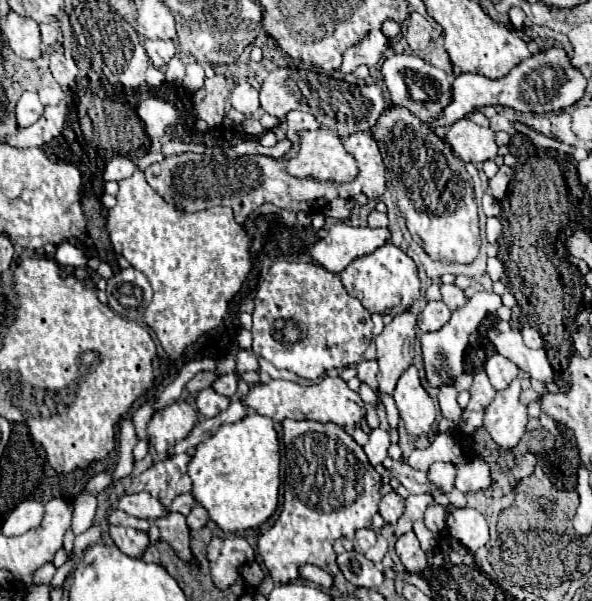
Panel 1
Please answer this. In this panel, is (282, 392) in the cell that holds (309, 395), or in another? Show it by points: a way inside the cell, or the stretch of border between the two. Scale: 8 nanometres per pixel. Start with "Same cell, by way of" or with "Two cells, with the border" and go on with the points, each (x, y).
Same cell, by way of (296, 395)

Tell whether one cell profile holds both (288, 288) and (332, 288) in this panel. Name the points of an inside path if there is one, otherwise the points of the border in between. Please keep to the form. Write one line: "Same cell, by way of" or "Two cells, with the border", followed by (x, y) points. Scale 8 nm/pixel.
Same cell, by way of (309, 281), (323, 279)

